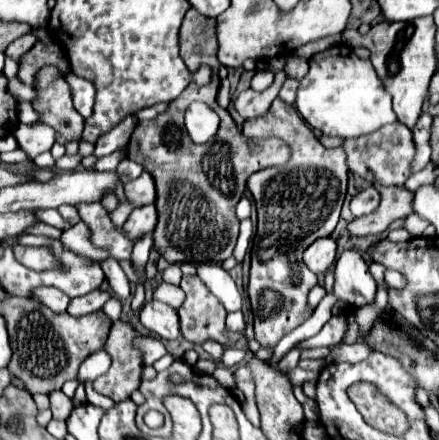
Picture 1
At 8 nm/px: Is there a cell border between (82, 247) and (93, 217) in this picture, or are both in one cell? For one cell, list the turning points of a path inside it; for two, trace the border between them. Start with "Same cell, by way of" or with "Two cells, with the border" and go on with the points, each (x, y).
Two cells, with the border (82, 220), (89, 229), (89, 242), (98, 249), (107, 251), (111, 258)

